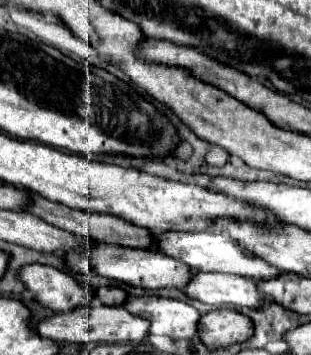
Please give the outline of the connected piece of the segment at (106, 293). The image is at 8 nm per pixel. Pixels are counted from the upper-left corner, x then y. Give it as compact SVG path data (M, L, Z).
M108 285L108 287L100 287L96 289L96 297L104 303L104 305L124 305L128 291L122 289L120 285Z

